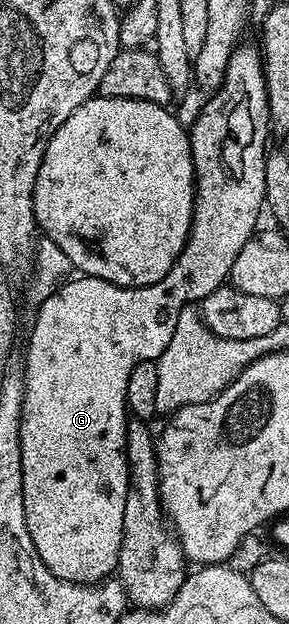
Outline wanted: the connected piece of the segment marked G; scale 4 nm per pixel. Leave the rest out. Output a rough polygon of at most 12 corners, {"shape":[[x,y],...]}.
{"shape":[[266,68],[189,128],[194,216],[156,285],[37,304],[20,453],[57,579],[115,574],[128,373],[229,280],[266,207]]}

